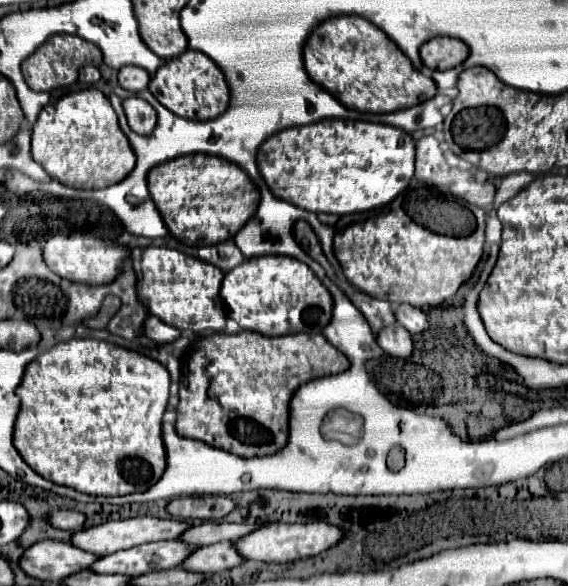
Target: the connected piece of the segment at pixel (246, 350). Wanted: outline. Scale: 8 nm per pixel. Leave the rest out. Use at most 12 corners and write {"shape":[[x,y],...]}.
{"shape":[[322,334],[190,344],[176,432],[288,444],[294,392],[350,360]]}

